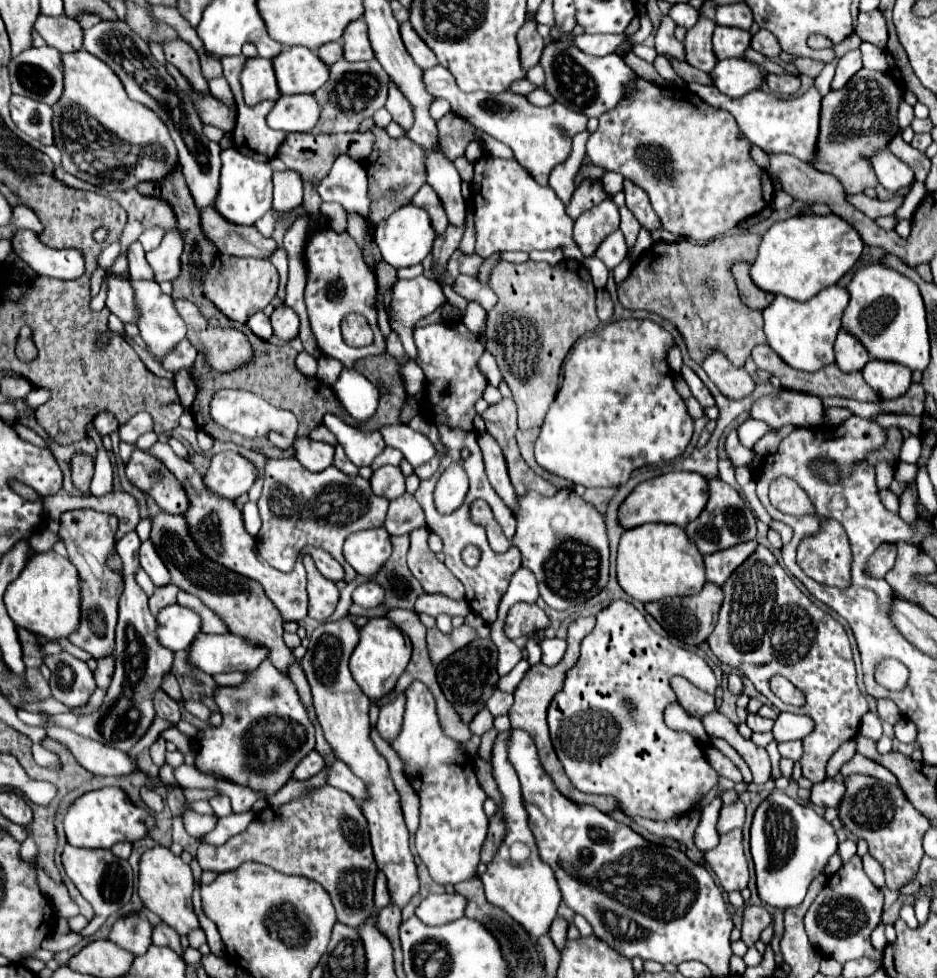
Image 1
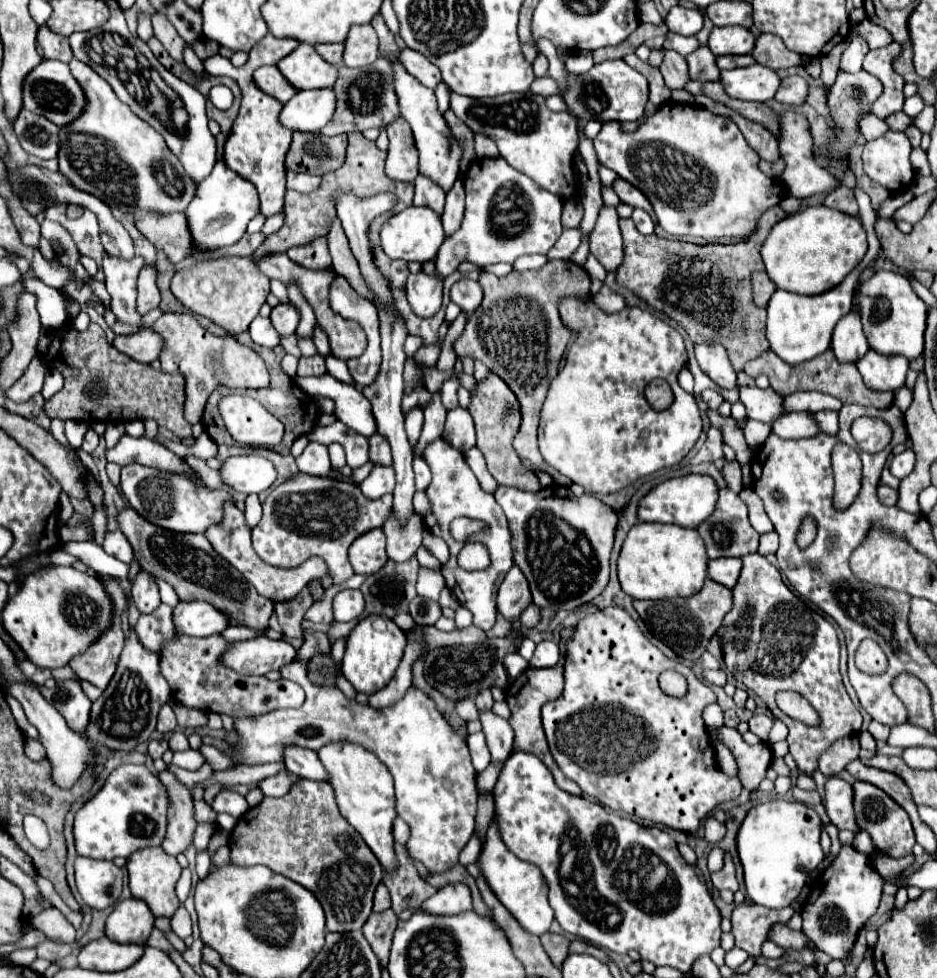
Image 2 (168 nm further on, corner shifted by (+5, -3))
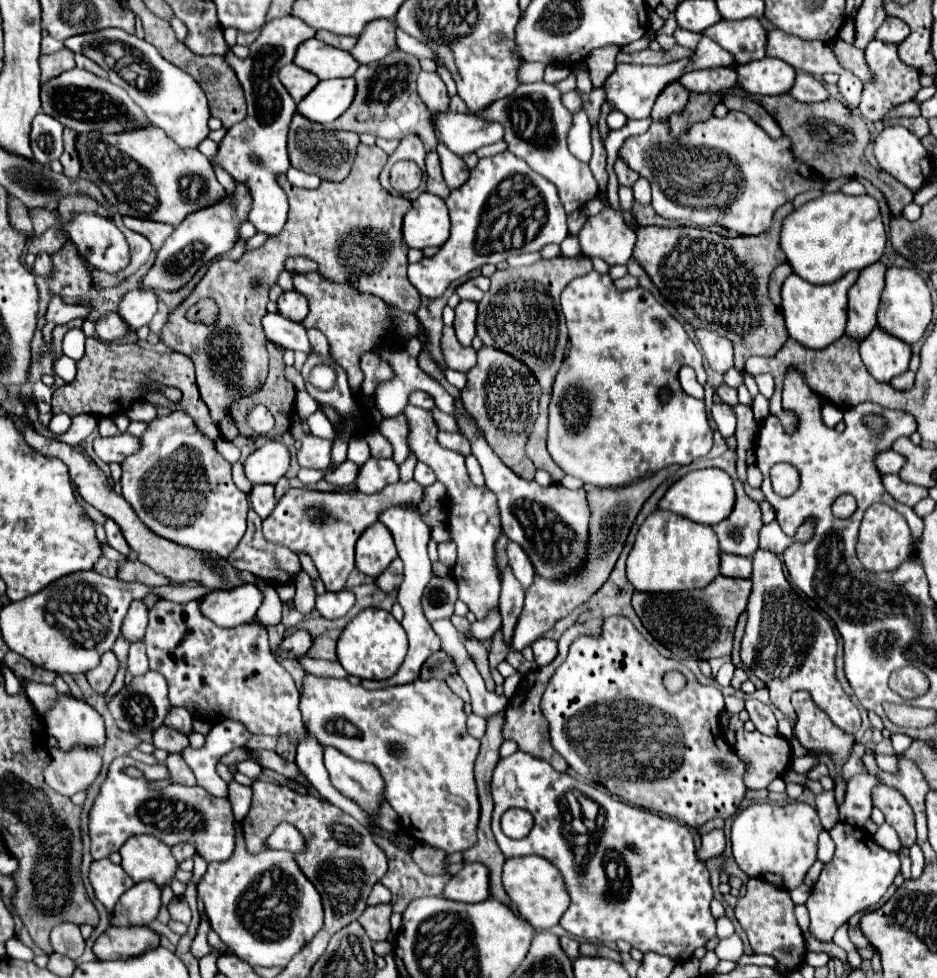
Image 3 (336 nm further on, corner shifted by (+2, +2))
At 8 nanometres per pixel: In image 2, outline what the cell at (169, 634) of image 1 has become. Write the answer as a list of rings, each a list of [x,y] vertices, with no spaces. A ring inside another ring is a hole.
[[[180,601],[174,609],[172,619],[180,633],[192,637],[208,637],[214,633],[222,633],[230,625],[226,613],[220,613],[206,601]]]

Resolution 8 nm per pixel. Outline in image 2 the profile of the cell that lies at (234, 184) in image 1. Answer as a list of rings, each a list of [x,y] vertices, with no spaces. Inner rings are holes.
[[[218,161],[212,169],[210,177],[206,177],[196,191],[196,197],[184,211],[186,223],[190,225],[190,237],[194,239],[194,259],[202,259],[208,253],[214,253],[218,249],[230,247],[240,241],[240,237],[246,233],[246,225],[252,217],[258,215],[258,193],[250,181],[234,173],[224,165],[224,161]]]

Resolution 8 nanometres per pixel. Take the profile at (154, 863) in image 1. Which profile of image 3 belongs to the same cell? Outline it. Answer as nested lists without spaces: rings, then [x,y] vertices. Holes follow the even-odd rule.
[[[133,836],[121,846],[119,854],[123,858],[123,870],[135,884],[141,880],[151,880],[163,888],[175,878],[179,868],[171,848],[155,836]]]

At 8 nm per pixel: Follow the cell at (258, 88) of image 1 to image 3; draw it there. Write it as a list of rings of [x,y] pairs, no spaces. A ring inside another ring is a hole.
[[[287,64],[279,70],[279,80],[287,88],[287,92],[293,96],[295,102],[299,102],[305,94],[311,92],[311,88],[319,82],[317,76],[311,72],[305,72],[303,68],[297,68],[295,64]]]

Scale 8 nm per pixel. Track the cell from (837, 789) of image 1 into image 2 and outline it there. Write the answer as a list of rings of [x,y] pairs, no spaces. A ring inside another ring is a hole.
[[[830,777],[826,781],[826,813],[830,821],[838,829],[848,829],[852,833],[858,833],[858,823],[854,821],[854,789],[848,781],[840,777]]]

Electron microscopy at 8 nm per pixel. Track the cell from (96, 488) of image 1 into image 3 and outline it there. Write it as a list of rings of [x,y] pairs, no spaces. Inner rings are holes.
[[[55,414],[53,420],[50,421],[49,430],[51,430],[53,434],[65,434],[65,432],[69,430],[71,423],[72,418],[67,414]]]

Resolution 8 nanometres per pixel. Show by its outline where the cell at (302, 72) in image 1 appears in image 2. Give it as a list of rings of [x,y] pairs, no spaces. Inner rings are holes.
[[[300,43],[288,57],[278,61],[278,69],[296,89],[332,87],[338,79],[338,69],[324,61],[308,43]]]

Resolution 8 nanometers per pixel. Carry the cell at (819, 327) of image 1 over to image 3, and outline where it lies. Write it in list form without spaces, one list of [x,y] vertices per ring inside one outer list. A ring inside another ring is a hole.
[[[853,270],[833,284],[813,286],[791,274],[781,288],[781,310],[789,338],[811,350],[821,350],[833,344],[835,340],[839,340],[843,336],[843,328],[847,320],[847,290],[851,288],[853,282],[857,282],[857,276],[859,272]]]

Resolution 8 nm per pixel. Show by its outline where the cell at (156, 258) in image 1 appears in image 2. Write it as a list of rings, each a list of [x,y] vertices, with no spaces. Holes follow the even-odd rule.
[[[142,269],[138,277],[138,301],[136,309],[140,315],[146,315],[148,311],[156,309],[160,303],[160,291],[156,285],[156,269]]]

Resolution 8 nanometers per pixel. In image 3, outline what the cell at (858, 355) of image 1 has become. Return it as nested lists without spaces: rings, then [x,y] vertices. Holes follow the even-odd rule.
[[[875,262],[873,266],[861,270],[859,280],[849,290],[849,312],[845,336],[853,340],[865,340],[875,328],[875,314],[881,292],[885,288],[885,266]]]

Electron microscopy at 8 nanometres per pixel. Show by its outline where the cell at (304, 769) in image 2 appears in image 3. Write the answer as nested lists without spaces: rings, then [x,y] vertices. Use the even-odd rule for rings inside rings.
[[[157,602],[149,610],[145,634],[149,668],[165,676],[169,700],[209,724],[237,720],[251,734],[287,736],[293,746],[305,738],[299,712],[299,690],[291,674],[275,660],[267,630],[255,624],[221,628],[197,612],[197,602]]]

